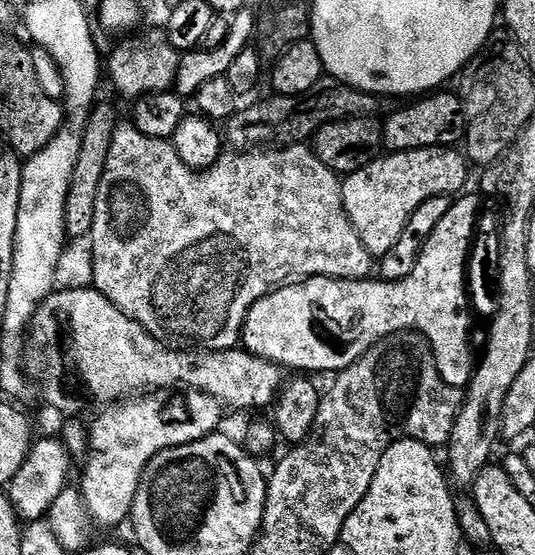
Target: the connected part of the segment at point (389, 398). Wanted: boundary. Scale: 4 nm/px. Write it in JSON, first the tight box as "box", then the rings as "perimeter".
{"box":[380,331,462,446],"perimeter":[[[417,331],[396,332],[384,339],[384,356],[380,356],[380,397],[388,411],[389,421],[404,420],[407,439],[429,446],[446,442],[454,430],[460,412],[462,392],[444,384],[436,368],[427,341]]]}

